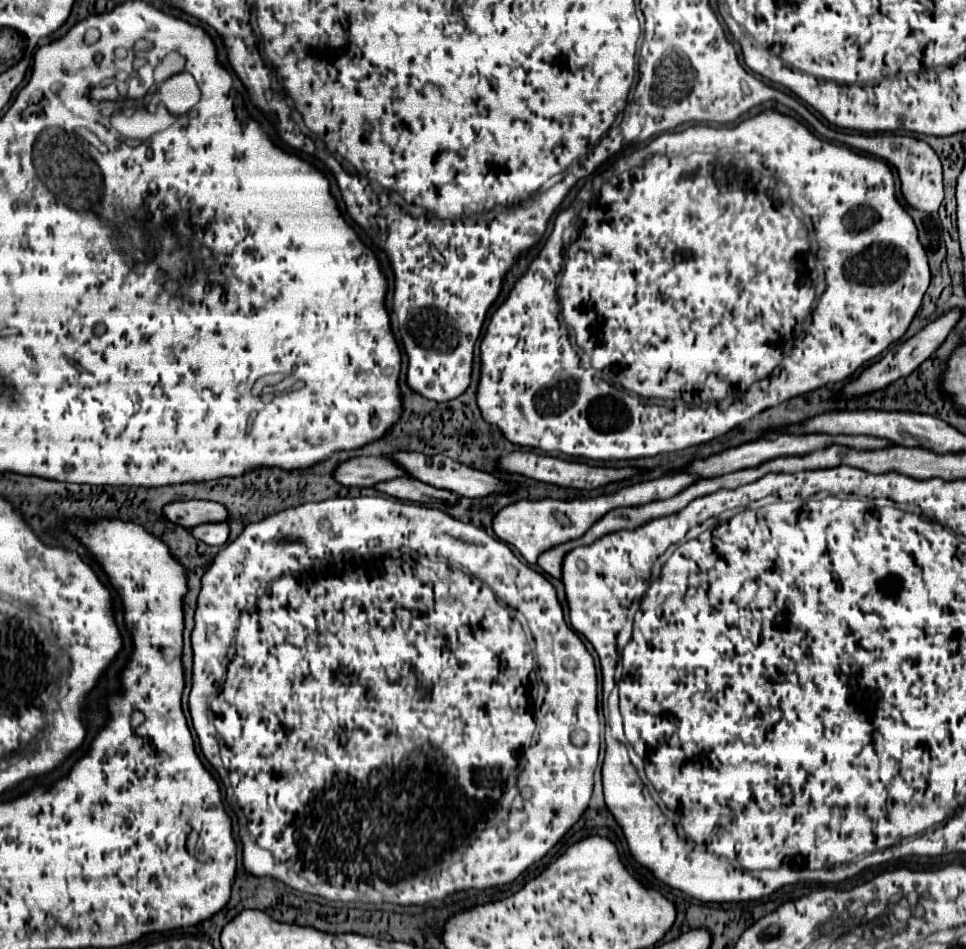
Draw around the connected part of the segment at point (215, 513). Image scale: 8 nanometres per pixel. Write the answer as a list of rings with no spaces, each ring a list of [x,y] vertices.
[[[214,501],[170,503],[168,507],[164,507],[164,515],[168,515],[168,521],[182,525],[186,529],[198,527],[200,523],[228,521],[228,509],[222,503],[214,503]]]

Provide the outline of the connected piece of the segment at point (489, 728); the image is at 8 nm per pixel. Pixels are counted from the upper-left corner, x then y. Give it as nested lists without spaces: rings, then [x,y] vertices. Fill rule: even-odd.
[[[385,495],[356,497],[356,499],[336,497],[336,499],[306,503],[300,507],[292,507],[292,509],[274,513],[258,523],[246,525],[242,535],[234,543],[228,543],[216,555],[214,563],[210,565],[210,569],[202,577],[202,591],[198,597],[198,607],[196,607],[194,619],[196,619],[196,627],[192,631],[192,649],[194,649],[194,685],[192,685],[192,689],[194,691],[190,693],[190,715],[192,715],[192,723],[198,733],[200,747],[204,751],[206,759],[214,765],[220,779],[230,777],[232,787],[230,787],[230,783],[226,787],[228,805],[232,807],[232,799],[234,799],[234,791],[236,791],[234,801],[240,807],[240,811],[244,813],[244,817],[248,819],[250,837],[244,837],[244,841],[242,841],[244,843],[242,857],[244,857],[246,871],[250,871],[252,875],[258,875],[258,877],[268,875],[268,877],[274,877],[298,891],[306,891],[306,893],[316,891],[316,895],[330,899],[330,901],[362,901],[362,903],[384,903],[386,901],[386,903],[396,903],[396,905],[424,905],[424,903],[430,903],[436,899],[444,899],[446,895],[452,895],[454,891],[462,891],[462,889],[470,889],[470,887],[486,889],[486,887],[496,887],[496,885],[504,885],[504,883],[514,881],[528,865],[542,859],[560,841],[560,837],[580,819],[580,815],[588,807],[588,801],[592,795],[592,785],[594,785],[592,775],[594,775],[594,769],[598,763],[598,751],[600,751],[600,721],[598,721],[598,711],[596,711],[594,659],[586,651],[586,647],[580,641],[580,637],[576,635],[576,631],[572,631],[566,625],[564,615],[562,615],[562,607],[556,599],[556,589],[552,587],[552,583],[544,575],[540,575],[538,571],[530,569],[530,565],[524,565],[506,543],[490,537],[486,531],[482,531],[470,523],[462,523],[458,519],[452,519],[448,513],[434,509],[434,507],[398,501],[398,499],[392,499],[392,497]],[[524,621],[532,629],[530,633],[534,639],[534,647],[530,647],[530,643],[528,643]],[[534,665],[536,665],[538,677],[542,679],[542,683],[546,687],[542,705],[538,709],[534,707],[532,689],[530,689],[530,685],[532,685],[530,673],[534,671]],[[570,737],[584,737],[584,743],[574,745]],[[220,739],[224,739],[224,763],[222,763],[222,755],[220,755]]]

